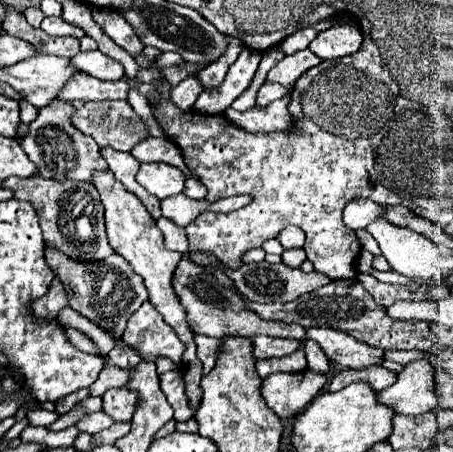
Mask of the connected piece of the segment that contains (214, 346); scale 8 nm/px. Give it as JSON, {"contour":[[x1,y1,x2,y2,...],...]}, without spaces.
{"contour":[[194,335,194,341,198,345,198,357,204,365,204,375,206,375,214,367,214,359,216,359,216,353,220,347,220,339,208,339,204,335]]}

